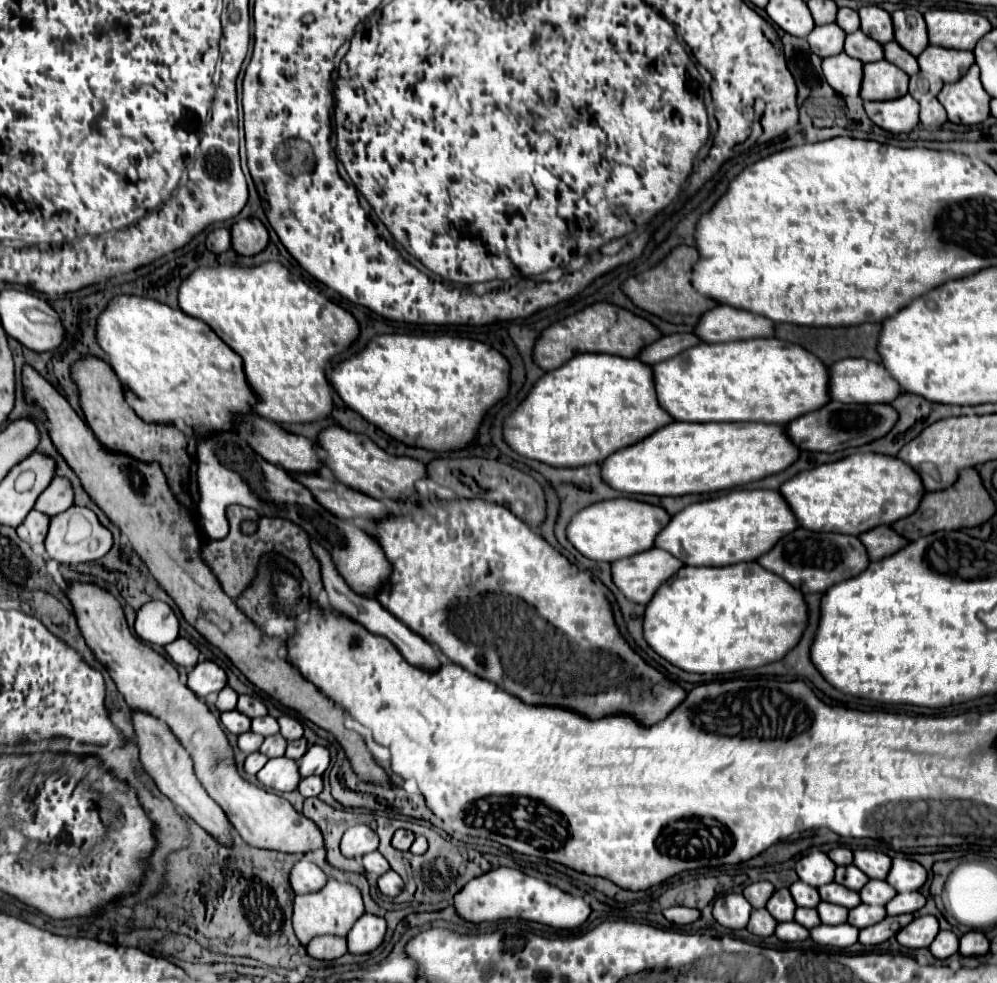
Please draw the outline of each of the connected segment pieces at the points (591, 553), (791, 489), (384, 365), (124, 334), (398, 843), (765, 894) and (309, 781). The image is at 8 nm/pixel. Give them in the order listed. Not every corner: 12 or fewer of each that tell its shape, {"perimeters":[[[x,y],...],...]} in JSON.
{"perimeters":[[[625,497],[571,517],[567,539],[611,563],[651,549],[661,507]],[[853,453],[779,491],[799,527],[861,535],[917,509],[919,475]],[[375,335],[331,365],[389,437],[461,449],[507,359],[451,335]],[[115,295],[97,345],[145,421],[225,429],[255,397],[201,319]],[[399,829],[393,835],[393,847],[409,851],[415,835]],[[769,881],[745,887],[743,895],[753,909],[765,907],[775,887]],[[305,777],[297,789],[303,797],[317,797],[323,791],[321,777]]]}

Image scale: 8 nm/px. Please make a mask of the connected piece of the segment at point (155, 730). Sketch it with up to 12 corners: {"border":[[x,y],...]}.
{"border":[[135,713],[141,765],[179,811],[231,837],[163,721]]}

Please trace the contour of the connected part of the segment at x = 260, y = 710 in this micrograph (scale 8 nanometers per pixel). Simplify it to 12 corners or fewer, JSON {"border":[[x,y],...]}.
{"border":[[239,695],[237,711],[251,719],[267,715],[259,699]]}

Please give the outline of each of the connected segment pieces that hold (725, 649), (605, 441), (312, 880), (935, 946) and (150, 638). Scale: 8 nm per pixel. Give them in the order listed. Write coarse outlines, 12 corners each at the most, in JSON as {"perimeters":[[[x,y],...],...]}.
{"perimeters":[[[759,563],[681,567],[643,639],[687,673],[785,657],[807,625]],[[581,353],[547,371],[503,441],[551,467],[671,423],[651,367]],[[299,859],[289,873],[295,893],[315,893],[327,883],[321,867]],[[941,931],[929,947],[933,957],[947,959],[959,949],[953,931]],[[163,601],[137,611],[135,633],[153,645],[169,645],[179,621]]]}

